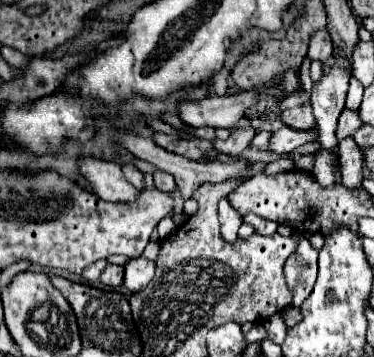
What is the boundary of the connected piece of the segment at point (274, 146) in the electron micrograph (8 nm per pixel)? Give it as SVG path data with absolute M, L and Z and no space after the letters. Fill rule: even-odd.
M282 127L280 131L272 133L270 137L270 151L278 153L278 155L288 155L292 153L292 149L302 147L306 143L312 143L312 139L318 137L318 131L288 131L288 127Z

